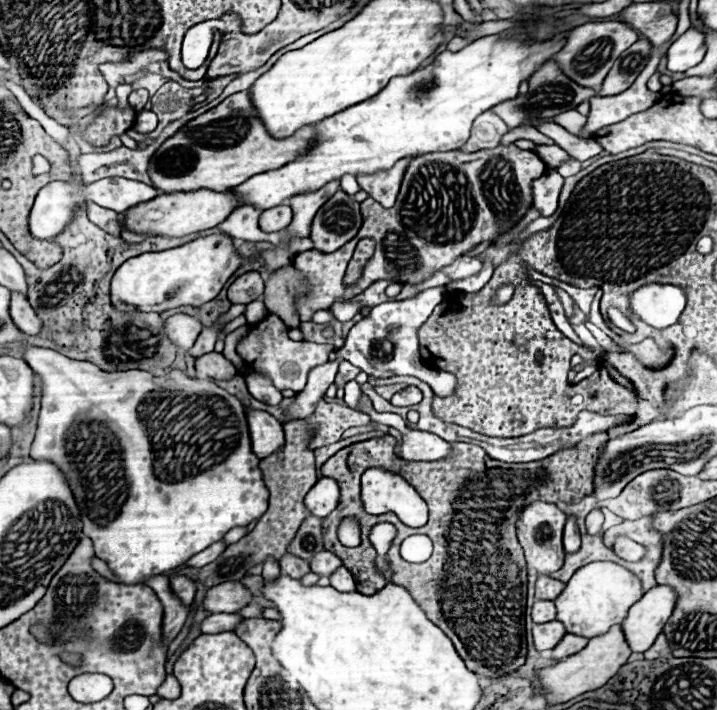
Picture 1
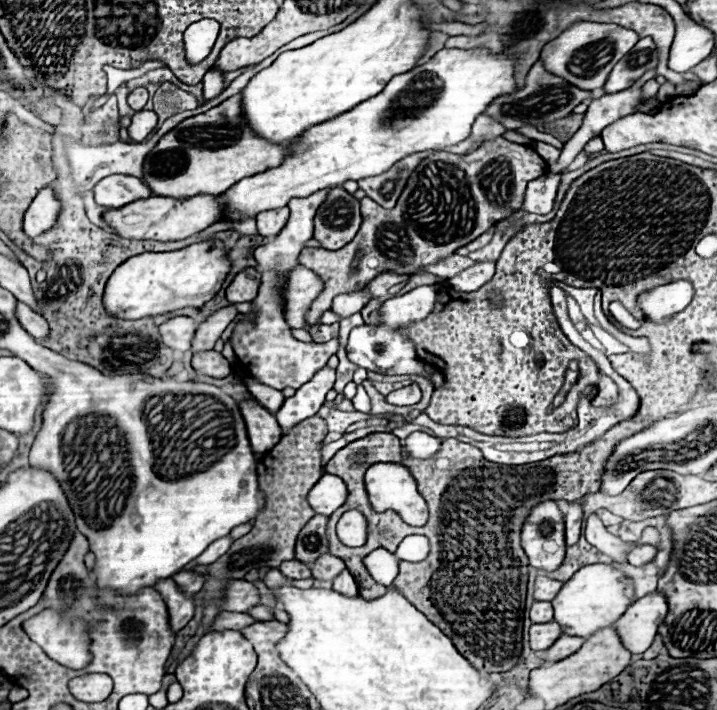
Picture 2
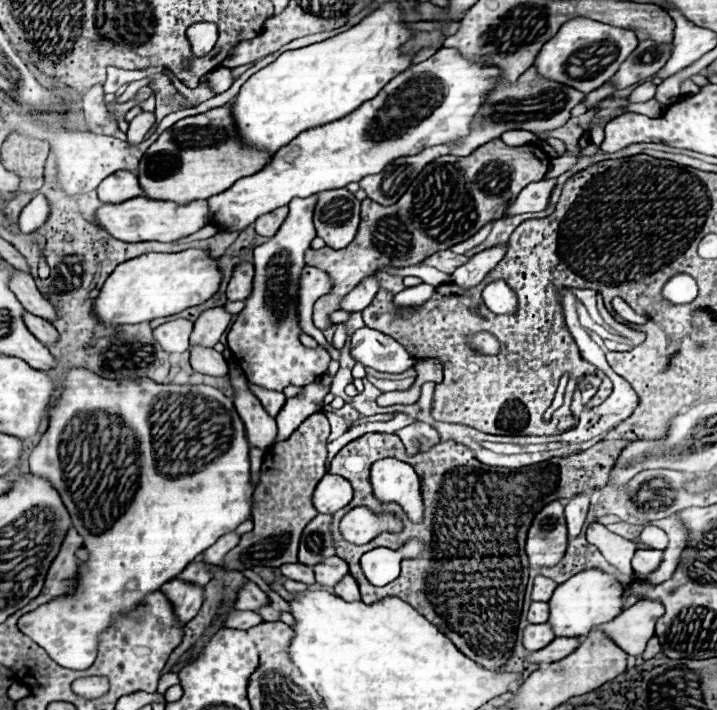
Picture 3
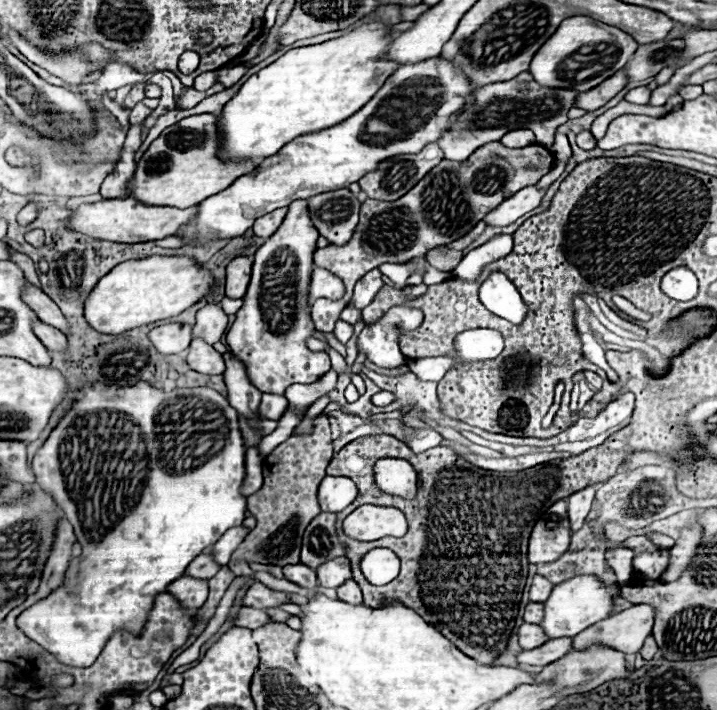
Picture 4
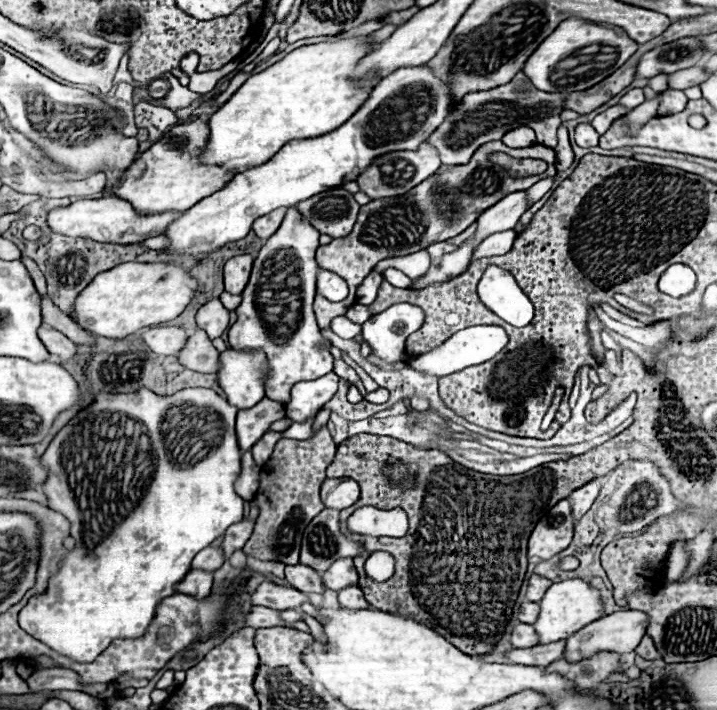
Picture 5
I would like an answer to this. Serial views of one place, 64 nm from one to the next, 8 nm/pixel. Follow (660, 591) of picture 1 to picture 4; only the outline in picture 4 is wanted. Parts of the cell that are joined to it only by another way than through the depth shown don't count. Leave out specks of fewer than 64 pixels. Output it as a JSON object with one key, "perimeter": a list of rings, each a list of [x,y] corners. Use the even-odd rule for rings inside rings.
{"perimeter":[[[646,604],[632,606],[618,614],[608,616],[572,638],[572,650],[584,652],[584,648],[606,646],[624,654],[640,652],[640,646],[650,636],[654,624],[654,610]]]}

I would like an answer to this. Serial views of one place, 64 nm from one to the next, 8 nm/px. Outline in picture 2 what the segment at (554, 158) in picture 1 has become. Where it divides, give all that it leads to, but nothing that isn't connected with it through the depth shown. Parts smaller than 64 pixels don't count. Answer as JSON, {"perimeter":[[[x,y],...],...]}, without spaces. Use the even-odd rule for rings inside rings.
{"perimeter":[[[536,142],[534,148],[536,148],[536,152],[538,152],[538,154],[548,162],[548,164],[554,164],[554,162],[558,160],[558,156],[560,156],[560,150],[556,150],[554,146],[544,144],[544,142]]]}

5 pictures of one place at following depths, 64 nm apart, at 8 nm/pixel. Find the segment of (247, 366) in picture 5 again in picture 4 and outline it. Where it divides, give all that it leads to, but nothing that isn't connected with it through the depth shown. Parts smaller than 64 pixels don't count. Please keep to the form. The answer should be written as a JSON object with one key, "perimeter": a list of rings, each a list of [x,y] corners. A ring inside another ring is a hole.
{"perimeter":[[[232,352],[224,354],[224,362],[226,362],[226,372],[222,376],[224,376],[226,388],[228,388],[228,402],[245,418],[254,418],[254,421],[248,422],[251,427],[262,429],[261,440],[264,436],[272,433],[278,423],[274,420],[269,420],[269,423],[260,423],[261,417],[257,410],[260,406],[262,392],[256,386],[252,386],[248,372],[246,372],[246,364],[238,356],[234,356]]]}

